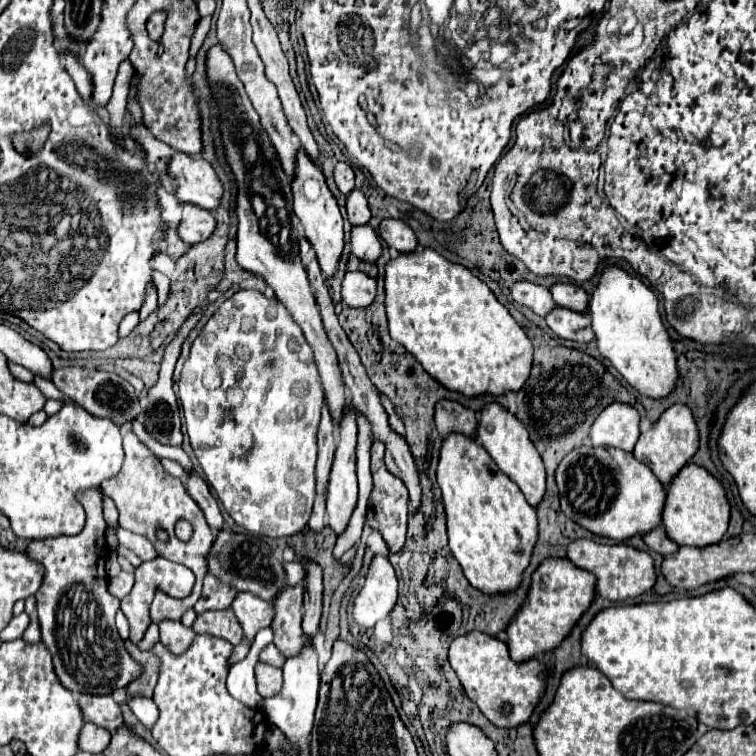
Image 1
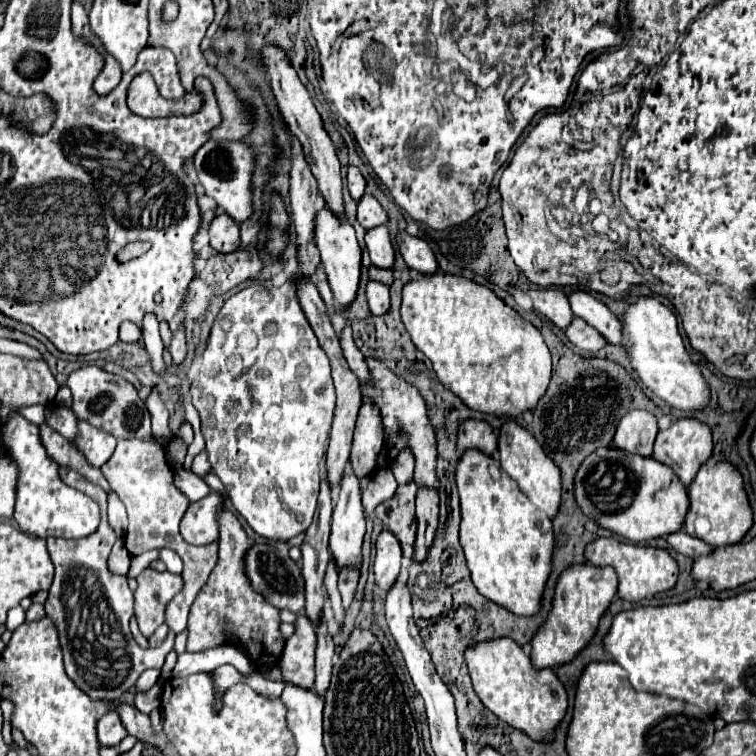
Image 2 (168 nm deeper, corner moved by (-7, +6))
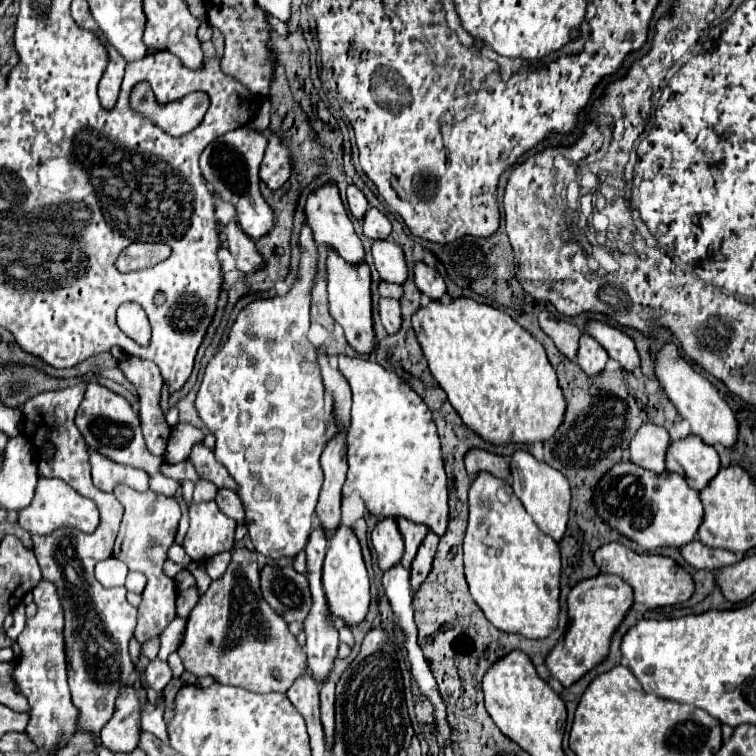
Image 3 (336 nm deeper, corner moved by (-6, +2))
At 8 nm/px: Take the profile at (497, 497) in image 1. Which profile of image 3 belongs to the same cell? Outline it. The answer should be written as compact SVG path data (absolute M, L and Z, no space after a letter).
M482 473L470 487L470 521L464 537L464 565L470 593L486 619L504 633L546 639L560 617L560 549L526 513L506 481Z

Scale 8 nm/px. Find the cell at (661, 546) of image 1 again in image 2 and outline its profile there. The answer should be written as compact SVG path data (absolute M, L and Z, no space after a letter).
M675 531L675 533L667 535L667 543L669 543L669 547L673 547L677 553L681 553L681 555L685 555L685 557L691 557L691 559L701 557L701 555L705 555L707 551L713 551L711 545L707 545L705 541L701 541L701 539L697 539L697 537L687 535L685 531Z

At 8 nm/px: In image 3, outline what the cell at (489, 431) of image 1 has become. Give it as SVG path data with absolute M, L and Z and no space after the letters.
M516 451L512 455L510 463L510 485L516 493L516 497L522 501L526 511L532 515L534 523L540 527L542 533L550 535L556 543L562 541L568 525L568 513L570 513L570 487L566 477L562 477L560 471L550 469L546 463L536 461L530 453L526 451Z

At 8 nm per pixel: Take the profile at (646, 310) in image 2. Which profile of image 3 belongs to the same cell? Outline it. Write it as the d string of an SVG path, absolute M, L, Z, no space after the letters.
M668 343L662 347L662 353L656 357L656 377L664 387L668 399L678 409L680 417L686 419L692 427L692 433L702 437L704 443L712 447L734 447L738 443L738 421L730 409L730 405L720 397L718 389L700 373L696 373L684 359L678 355L678 347Z

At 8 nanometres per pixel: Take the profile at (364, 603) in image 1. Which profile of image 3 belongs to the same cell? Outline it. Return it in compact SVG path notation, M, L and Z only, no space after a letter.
M384 517L382 521L378 521L376 527L372 529L370 537L372 537L372 547L378 553L378 567L382 571L400 563L404 543L402 543L402 535L398 531L396 517Z

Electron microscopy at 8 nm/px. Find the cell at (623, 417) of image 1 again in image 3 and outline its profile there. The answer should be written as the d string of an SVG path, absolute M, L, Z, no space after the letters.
M646 423L642 425L642 429L638 429L634 441L630 441L630 457L636 465L652 473L664 473L668 447L670 447L668 431L654 423Z

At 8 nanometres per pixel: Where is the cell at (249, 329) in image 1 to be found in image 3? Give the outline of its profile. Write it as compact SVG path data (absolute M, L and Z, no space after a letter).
M304 225L300 233L302 263L300 279L282 297L260 299L240 311L228 341L212 357L206 367L202 385L196 397L196 409L200 419L216 437L216 461L220 461L232 479L240 485L238 497L246 509L246 525L250 539L258 553L278 561L280 557L294 559L308 543L314 529L314 509L322 487L322 433L326 431L324 411L324 385L316 359L316 349L308 341L310 329L310 289L316 277L316 241L310 227Z

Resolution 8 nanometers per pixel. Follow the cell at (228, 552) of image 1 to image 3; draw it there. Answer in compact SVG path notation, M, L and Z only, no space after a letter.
M266 565L260 571L262 579L262 595L266 603L286 621L304 621L312 597L308 579L300 573L296 573L292 567L270 567Z

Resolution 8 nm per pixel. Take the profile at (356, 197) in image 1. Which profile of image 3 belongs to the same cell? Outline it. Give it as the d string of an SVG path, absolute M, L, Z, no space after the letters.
M374 207L368 209L368 213L366 213L362 225L364 225L364 235L370 237L372 241L388 239L390 231L392 231L390 221L388 221L388 219L378 211L378 209L374 209Z

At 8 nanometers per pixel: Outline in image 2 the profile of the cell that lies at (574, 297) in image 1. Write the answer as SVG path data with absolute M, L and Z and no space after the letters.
M573 291L569 295L569 303L571 309L577 317L585 319L589 325L593 325L609 343L621 343L623 341L623 333L621 333L621 323L619 319L607 309L607 305L603 301L599 301L597 297L593 297L587 291Z

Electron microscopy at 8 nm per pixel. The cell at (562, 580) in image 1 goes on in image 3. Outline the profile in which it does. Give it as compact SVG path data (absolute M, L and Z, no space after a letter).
M604 575L580 581L568 595L568 615L570 627L566 635L558 641L558 645L546 657L548 671L562 683L562 687L570 687L580 677L584 677L592 667L602 663L610 651L610 641L626 613L634 605L634 591L628 583L624 583L616 575Z

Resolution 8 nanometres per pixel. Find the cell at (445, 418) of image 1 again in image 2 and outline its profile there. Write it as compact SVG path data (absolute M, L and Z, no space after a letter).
M465 419L457 431L457 455L467 449L479 449L491 455L497 449L497 435L483 419Z

